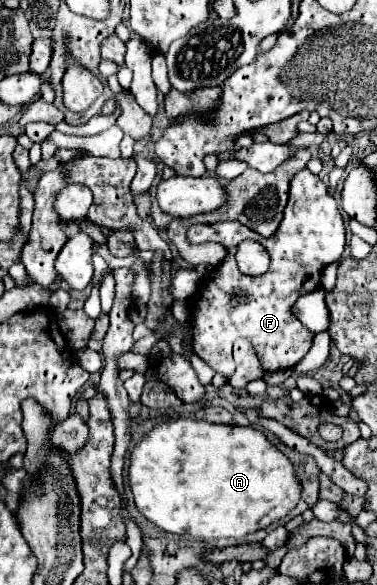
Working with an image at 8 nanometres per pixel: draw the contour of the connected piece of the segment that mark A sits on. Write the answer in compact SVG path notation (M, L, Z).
M171 419L171 421L163 423L163 425L153 427L149 433L145 433L143 439L133 447L131 457L129 457L129 487L131 487L131 493L133 493L135 507L139 509L139 513L147 521L151 521L153 525L157 525L159 529L163 529L167 533L191 535L191 537L199 537L199 539L221 539L221 537L241 539L247 533L253 533L257 529L265 529L273 521L285 517L295 507L295 503L299 501L299 495L301 495L301 487L299 487L299 483L295 479L295 473L291 471L291 461L275 445L271 445L267 441L263 431L257 431L253 427L217 425L217 423L209 423L209 421L197 421L197 419Z

